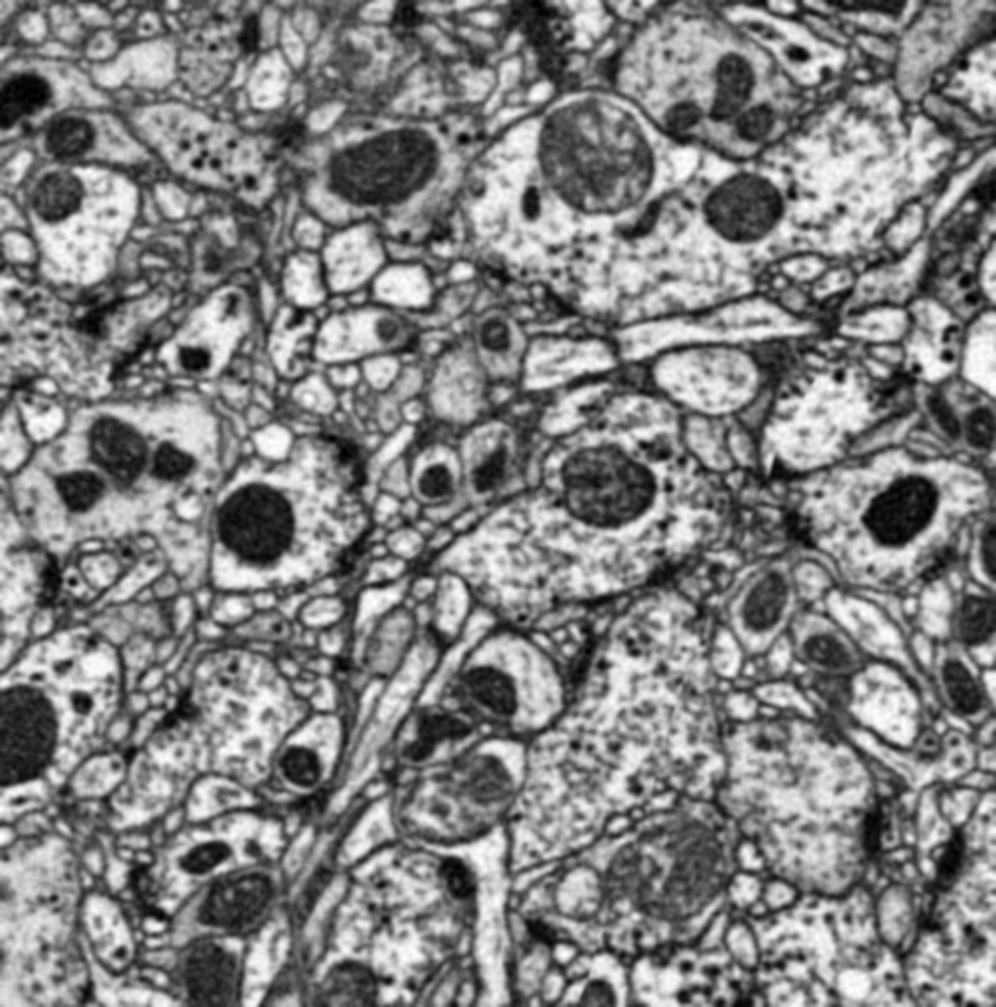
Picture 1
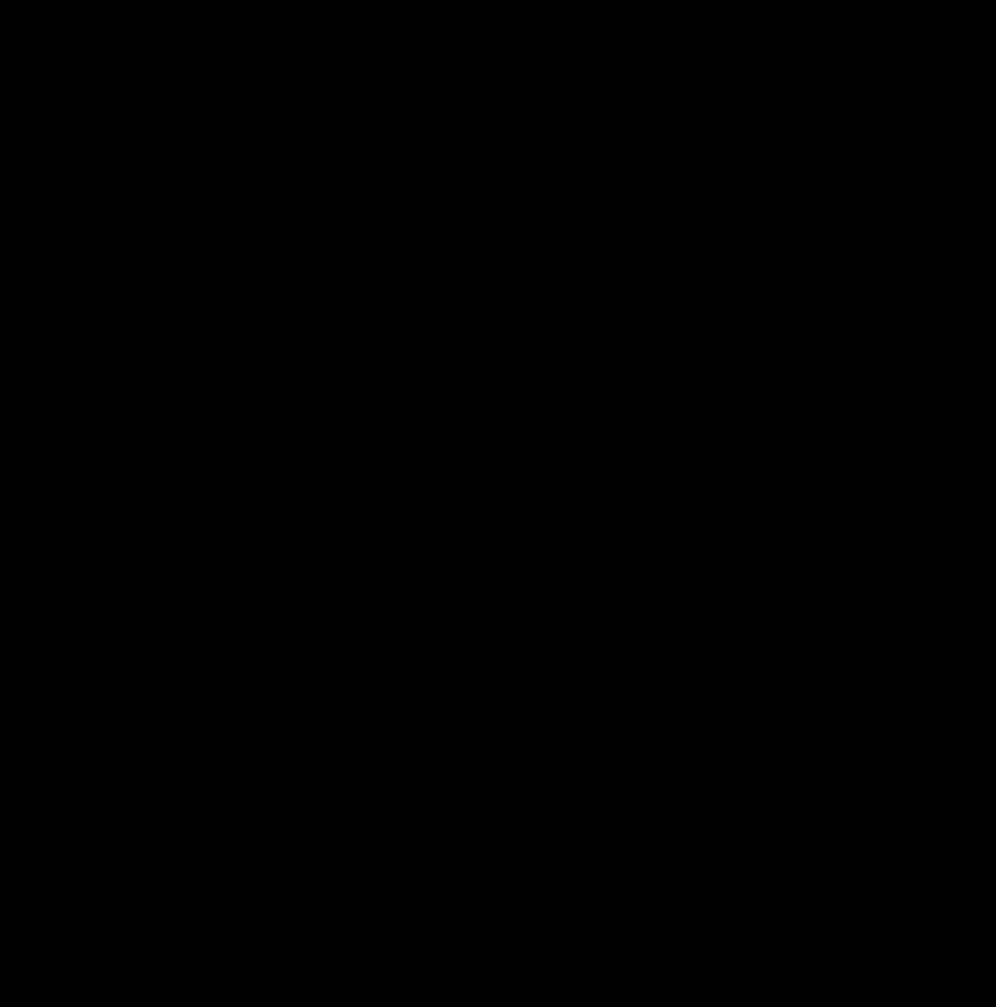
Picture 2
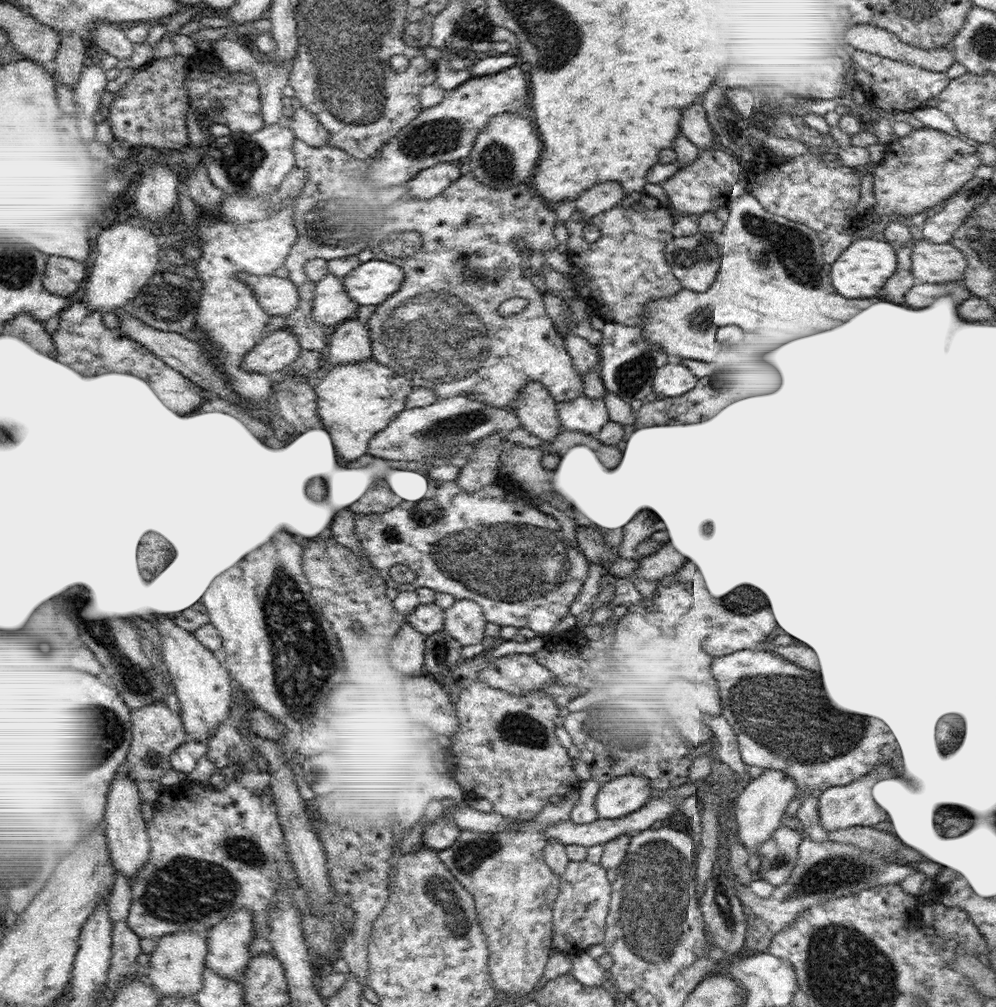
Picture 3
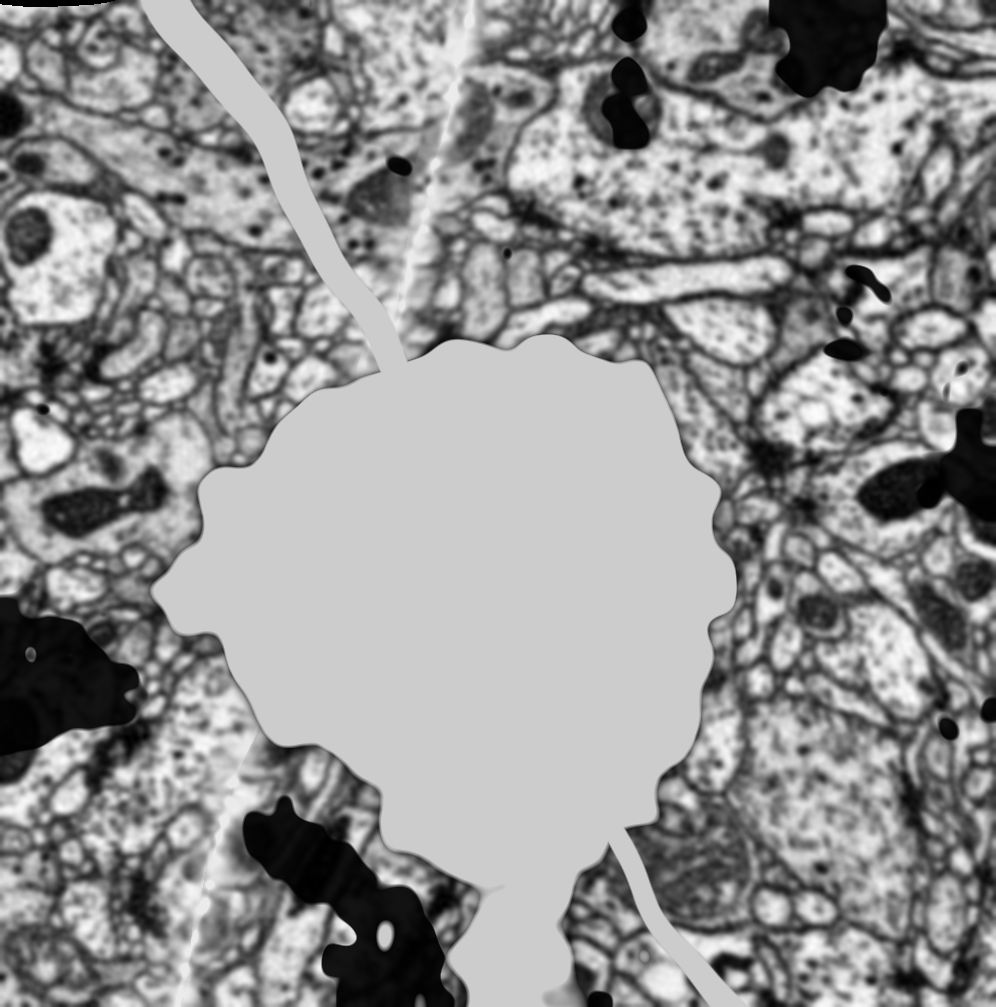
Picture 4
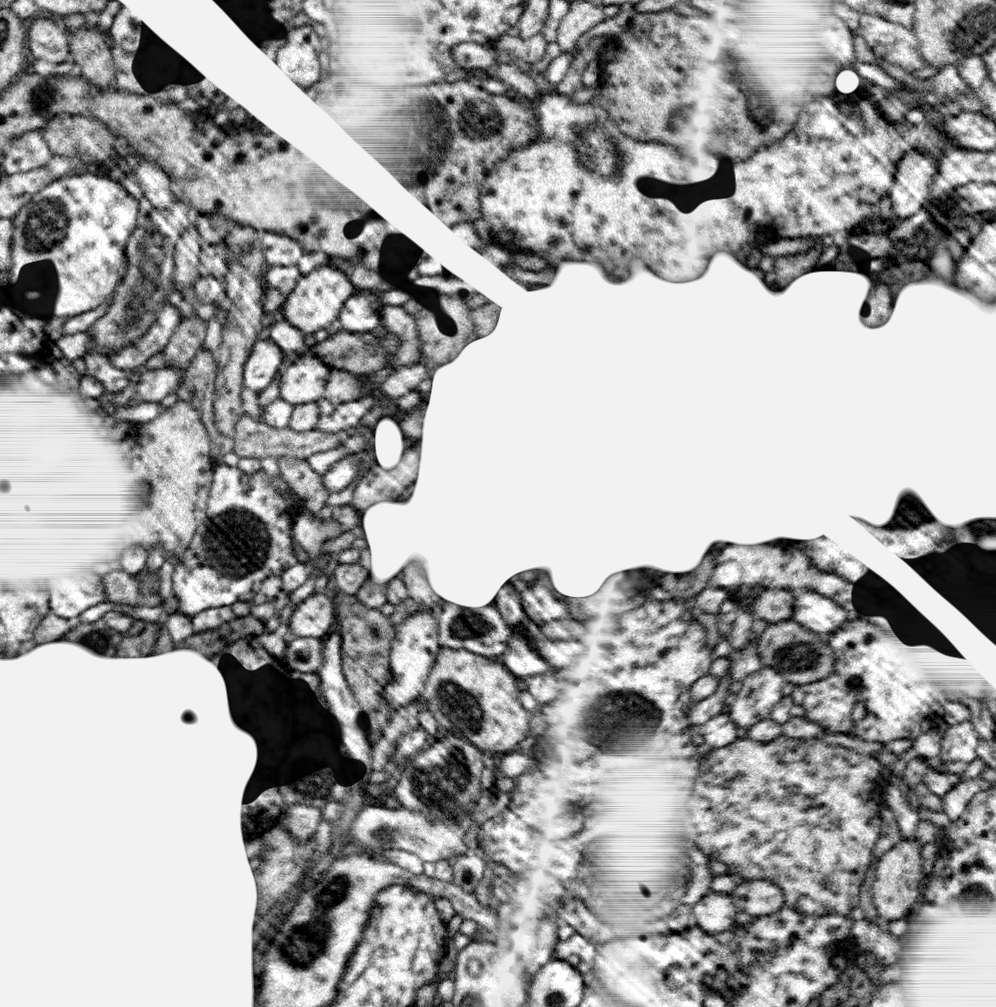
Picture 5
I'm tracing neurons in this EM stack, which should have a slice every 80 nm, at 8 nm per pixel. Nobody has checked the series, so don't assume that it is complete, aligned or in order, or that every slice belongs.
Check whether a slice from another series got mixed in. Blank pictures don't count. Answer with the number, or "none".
3

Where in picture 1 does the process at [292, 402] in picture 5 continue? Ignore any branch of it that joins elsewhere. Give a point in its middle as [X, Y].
[341, 340]

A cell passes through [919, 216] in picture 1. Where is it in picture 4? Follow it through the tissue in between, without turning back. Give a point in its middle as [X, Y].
[936, 175]

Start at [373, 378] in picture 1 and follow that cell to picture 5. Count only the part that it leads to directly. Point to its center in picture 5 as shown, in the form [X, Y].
[341, 387]

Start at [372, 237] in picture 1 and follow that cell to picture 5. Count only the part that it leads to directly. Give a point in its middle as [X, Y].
[316, 301]

